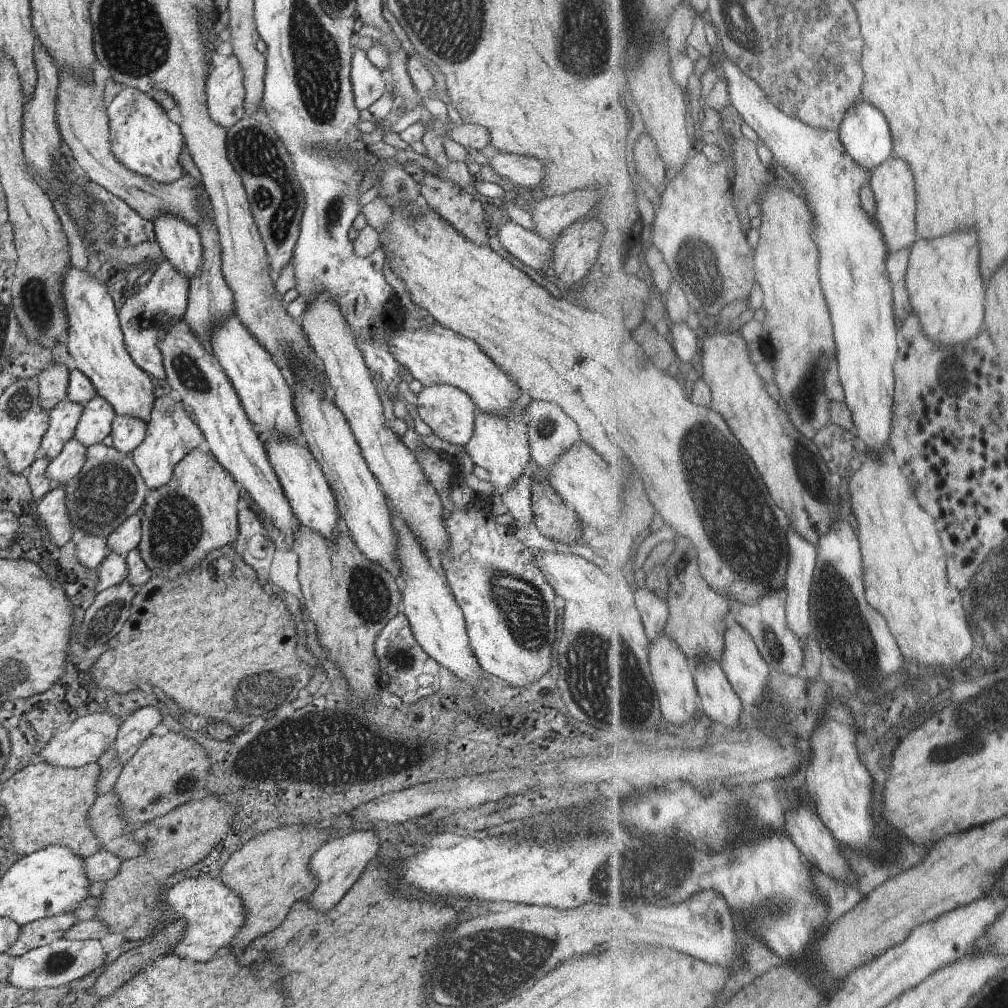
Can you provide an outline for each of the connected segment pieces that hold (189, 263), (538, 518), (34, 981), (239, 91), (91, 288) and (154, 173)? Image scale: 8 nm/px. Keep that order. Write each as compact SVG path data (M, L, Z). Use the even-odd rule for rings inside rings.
M164 214L156 220L152 220L156 242L162 248L162 254L182 276L188 276L192 279L192 276L196 276L200 272L200 266L202 266L202 241L200 233L196 226L188 224L186 220L178 218L176 214Z
M532 477L530 492L533 523L538 532L548 540L568 544L578 550L575 543L585 540L590 533L582 530L581 521L575 511L565 505L548 478L538 482Z
M62 938L15 957L7 981L12 986L24 988L24 990L56 989L102 967L106 962L106 955L100 939L68 940Z
M234 54L215 66L206 84L206 108L222 128L230 128L245 114L244 73Z
M70 264L62 276L62 296L68 318L65 345L78 370L92 380L97 395L110 402L116 415L134 416L149 422L155 402L154 386L148 377L149 374L132 360L126 350L117 310L108 292L107 282Z
M128 86L114 97L107 108L112 152L128 170L160 184L174 182L183 175L184 170L178 162L185 144L181 128L154 98Z

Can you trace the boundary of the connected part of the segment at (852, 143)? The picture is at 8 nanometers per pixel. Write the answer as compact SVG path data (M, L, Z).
M864 99L850 108L844 124L840 126L840 134L852 156L866 168L878 169L878 166L882 166L884 162L888 162L890 158L894 157L896 138L894 138L888 116L878 106L872 106Z

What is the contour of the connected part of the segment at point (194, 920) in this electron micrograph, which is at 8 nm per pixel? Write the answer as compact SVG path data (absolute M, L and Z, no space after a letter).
M200 876L187 877L172 886L168 894L161 899L165 899L168 906L176 912L176 916L180 916L180 919L186 922L184 936L171 953L184 960L204 962L216 958L222 948L231 946L232 940L246 922L246 906L242 898L238 896L238 892L230 890L220 876L213 879Z

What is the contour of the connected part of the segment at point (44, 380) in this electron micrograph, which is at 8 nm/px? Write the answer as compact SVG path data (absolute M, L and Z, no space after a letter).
M52 361L52 365L46 366L37 376L40 384L40 406L44 410L51 411L61 400L67 398L70 373L71 371L64 363Z

